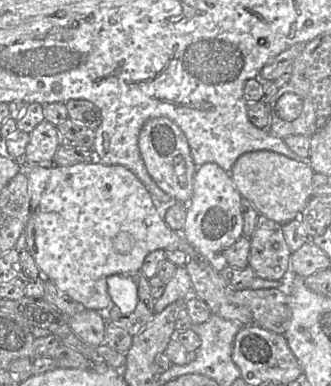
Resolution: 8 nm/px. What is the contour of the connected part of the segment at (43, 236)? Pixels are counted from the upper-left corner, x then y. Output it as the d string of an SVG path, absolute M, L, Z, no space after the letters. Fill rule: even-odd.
M98 160L51 167L21 162L30 191L30 213L25 228L27 250L41 274L86 309L110 310L114 304L108 294L107 277L114 274L134 275L141 270L145 257L154 250L182 247L185 238L168 227L151 193L128 168L104 164ZM120 232L130 234L132 249L126 254L120 254L114 249L114 239Z

